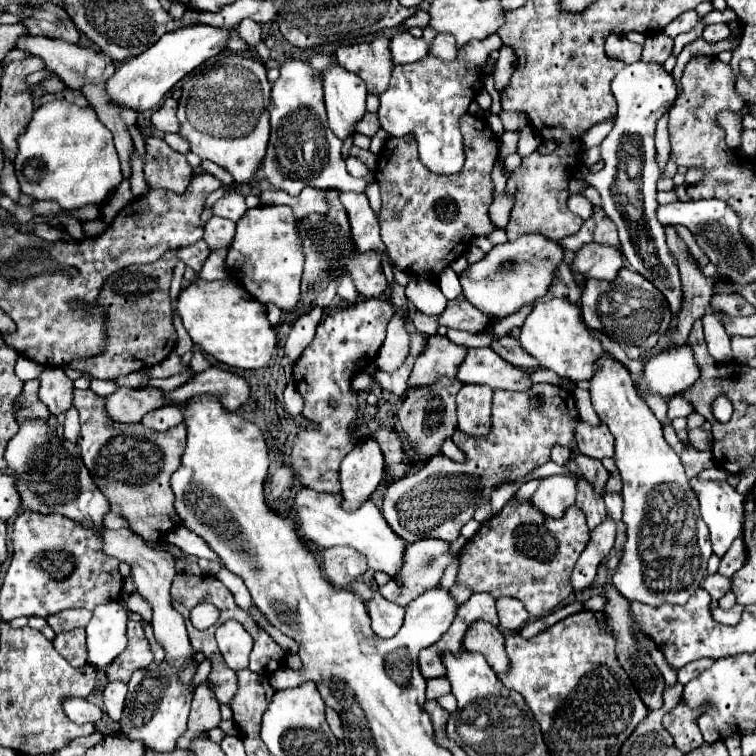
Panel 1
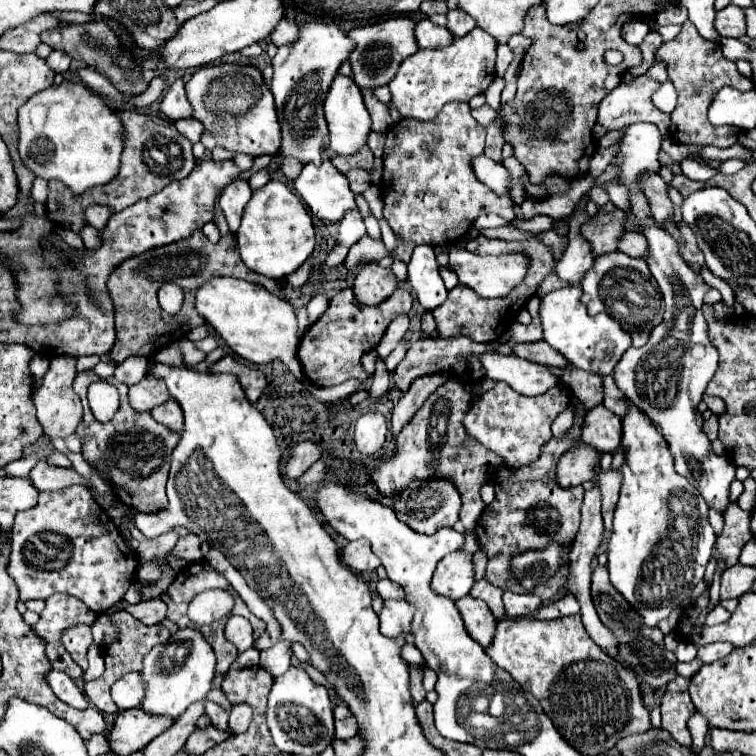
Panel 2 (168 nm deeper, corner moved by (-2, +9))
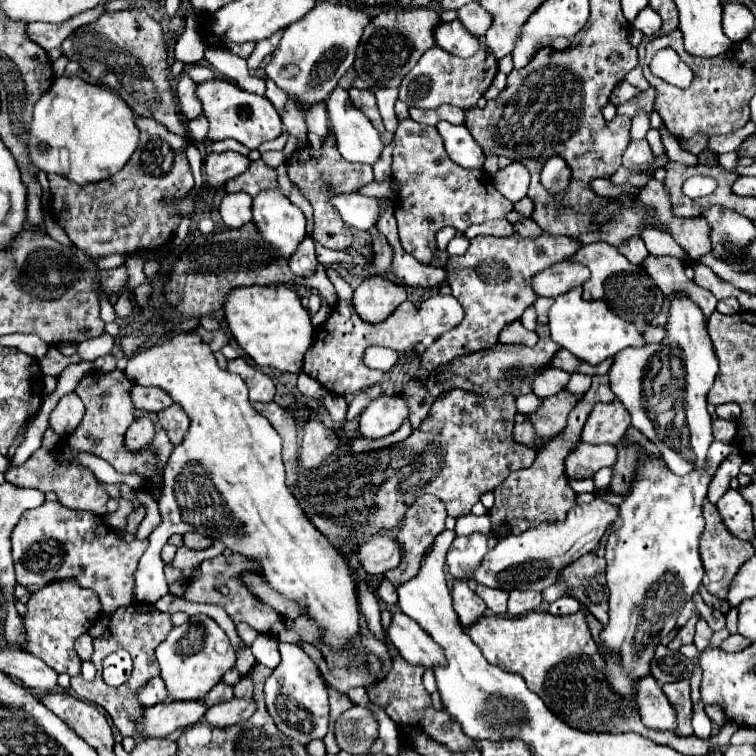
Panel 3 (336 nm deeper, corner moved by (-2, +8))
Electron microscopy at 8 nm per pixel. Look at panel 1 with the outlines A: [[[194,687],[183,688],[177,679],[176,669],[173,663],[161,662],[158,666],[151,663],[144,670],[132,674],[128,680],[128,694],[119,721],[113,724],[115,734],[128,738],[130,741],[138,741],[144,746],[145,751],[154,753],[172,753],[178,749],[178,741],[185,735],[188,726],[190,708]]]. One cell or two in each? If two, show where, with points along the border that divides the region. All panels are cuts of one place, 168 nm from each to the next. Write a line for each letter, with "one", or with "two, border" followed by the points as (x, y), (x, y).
A: one

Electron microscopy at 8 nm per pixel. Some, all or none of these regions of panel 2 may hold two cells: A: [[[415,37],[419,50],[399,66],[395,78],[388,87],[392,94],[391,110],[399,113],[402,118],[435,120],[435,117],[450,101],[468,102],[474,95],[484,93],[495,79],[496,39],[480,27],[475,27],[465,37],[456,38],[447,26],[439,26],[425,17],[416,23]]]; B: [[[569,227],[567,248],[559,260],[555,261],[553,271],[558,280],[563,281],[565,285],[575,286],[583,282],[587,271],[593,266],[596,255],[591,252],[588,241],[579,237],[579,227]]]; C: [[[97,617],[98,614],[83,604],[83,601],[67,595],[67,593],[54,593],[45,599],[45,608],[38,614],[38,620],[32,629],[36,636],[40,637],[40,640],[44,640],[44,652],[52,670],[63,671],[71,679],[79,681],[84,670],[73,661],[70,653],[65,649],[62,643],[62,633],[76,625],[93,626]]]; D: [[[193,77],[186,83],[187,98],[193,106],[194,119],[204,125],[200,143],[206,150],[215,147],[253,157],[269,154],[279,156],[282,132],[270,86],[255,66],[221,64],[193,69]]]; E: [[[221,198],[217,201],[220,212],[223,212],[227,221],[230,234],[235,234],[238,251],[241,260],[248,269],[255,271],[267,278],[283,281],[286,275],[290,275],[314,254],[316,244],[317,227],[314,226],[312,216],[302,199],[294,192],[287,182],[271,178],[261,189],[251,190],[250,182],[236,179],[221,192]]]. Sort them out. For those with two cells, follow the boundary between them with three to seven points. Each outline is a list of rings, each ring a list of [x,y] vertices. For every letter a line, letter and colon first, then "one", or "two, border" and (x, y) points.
A: two, border (456, 40), (440, 48), (419, 48)
B: one
C: one
D: one
E: two, border (253, 191), (243, 209), (236, 233)

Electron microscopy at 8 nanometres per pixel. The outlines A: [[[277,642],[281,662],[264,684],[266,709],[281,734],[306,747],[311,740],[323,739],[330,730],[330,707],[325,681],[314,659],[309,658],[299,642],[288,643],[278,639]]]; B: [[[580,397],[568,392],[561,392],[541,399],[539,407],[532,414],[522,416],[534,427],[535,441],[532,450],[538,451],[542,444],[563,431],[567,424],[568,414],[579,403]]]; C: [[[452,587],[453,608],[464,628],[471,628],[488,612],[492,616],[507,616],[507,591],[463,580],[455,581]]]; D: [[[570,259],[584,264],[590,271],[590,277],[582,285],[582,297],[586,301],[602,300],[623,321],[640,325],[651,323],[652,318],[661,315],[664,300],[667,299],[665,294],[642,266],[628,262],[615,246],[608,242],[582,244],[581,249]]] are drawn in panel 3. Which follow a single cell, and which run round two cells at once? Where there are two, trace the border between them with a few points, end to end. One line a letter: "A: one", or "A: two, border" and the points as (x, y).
A: one
B: one
C: two, border (472, 584), (473, 590), (488, 611)
D: one

